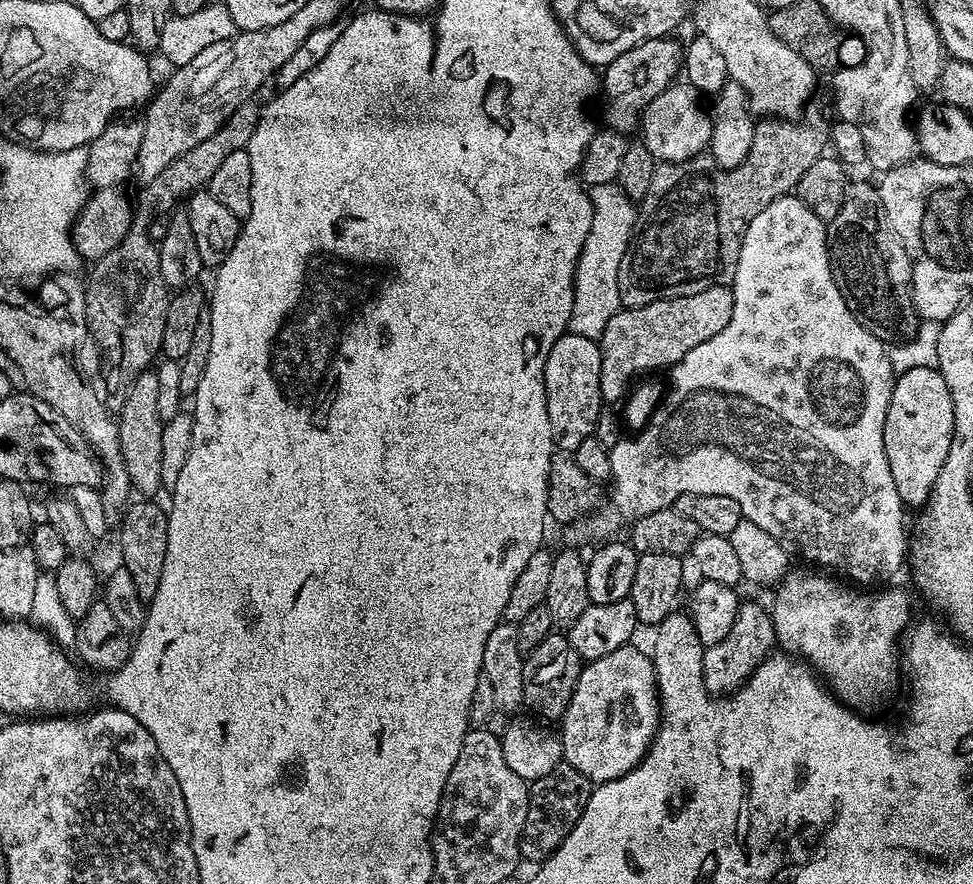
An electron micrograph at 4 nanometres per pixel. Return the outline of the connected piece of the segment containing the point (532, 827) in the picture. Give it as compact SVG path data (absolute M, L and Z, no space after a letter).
M561 762L542 778L529 783L526 822L520 835L520 855L525 861L543 862L560 849L560 843L568 837L570 830L574 830L578 818L582 818L582 810L586 810L593 787L592 781L578 774L578 770L566 762Z

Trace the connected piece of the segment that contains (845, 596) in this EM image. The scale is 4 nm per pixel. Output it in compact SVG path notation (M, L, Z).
M788 570L775 585L776 597L770 603L770 611L777 645L785 653L795 654L803 660L821 681L826 682L832 695L841 704L847 704L853 710L865 710L871 704L882 703L895 690L896 671L902 668L902 648L896 645L896 639L900 635L901 639L910 628L908 619L912 616L912 608L908 605L907 594L896 588L889 592L857 590L847 583L844 585L831 580L828 577L831 575L816 570L808 571L812 572Z

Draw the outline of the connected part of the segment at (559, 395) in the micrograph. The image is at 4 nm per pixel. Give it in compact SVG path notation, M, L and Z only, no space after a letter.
M565 332L554 346L544 363L546 386L546 414L550 418L550 434L553 445L561 453L575 453L581 442L596 431L598 414L602 407L600 398L600 371L602 354L597 341L582 338L582 334Z

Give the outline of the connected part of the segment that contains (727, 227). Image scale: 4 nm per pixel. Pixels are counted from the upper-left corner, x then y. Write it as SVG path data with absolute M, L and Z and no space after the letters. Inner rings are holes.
M779 118L773 119L771 122L757 123L754 142L750 146L750 154L736 168L718 168L716 161L711 158L697 158L695 160L683 160L677 164L661 163L655 169L649 189L644 199L638 204L636 230L632 233L632 240L628 243L628 249L622 258L622 266L618 266L618 298L621 308L641 308L642 306L650 306L650 302L698 294L702 290L713 288L715 284L731 285L734 274L738 270L738 254L742 250L742 238L746 234L746 226L750 226L750 222L758 214L762 214L762 210L766 210L766 206L770 206L770 202L774 202L780 196L789 195L795 189L796 183L802 178L802 174L806 174L806 170L810 170L810 166L814 166L814 162L818 162L818 158L825 155L825 129L823 132L822 129L815 128L812 124L800 123Z

